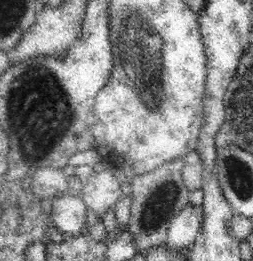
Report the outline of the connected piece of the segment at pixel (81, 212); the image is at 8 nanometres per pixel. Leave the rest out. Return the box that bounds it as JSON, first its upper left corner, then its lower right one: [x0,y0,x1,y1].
[52,195,87,235]

